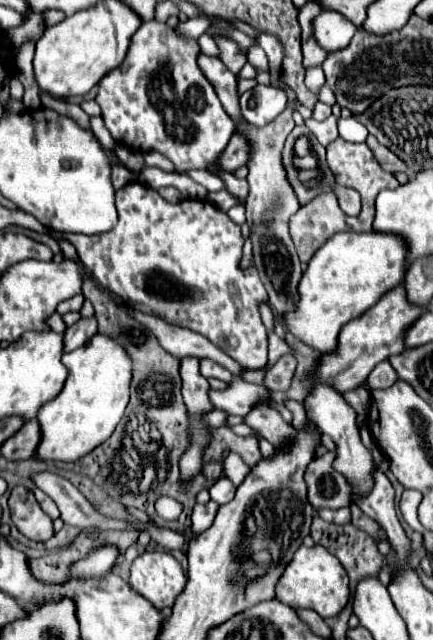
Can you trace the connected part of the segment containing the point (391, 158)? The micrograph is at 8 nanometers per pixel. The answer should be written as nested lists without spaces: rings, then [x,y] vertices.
[[[368,135],[368,147],[372,149],[372,153],[376,155],[376,159],[378,159],[378,163],[384,167],[384,171],[388,171],[388,173],[398,173],[398,171],[406,171],[406,167],[404,167],[404,163],[388,149],[388,147],[384,147],[384,145],[380,145],[378,143],[378,139],[374,139],[374,135]]]

